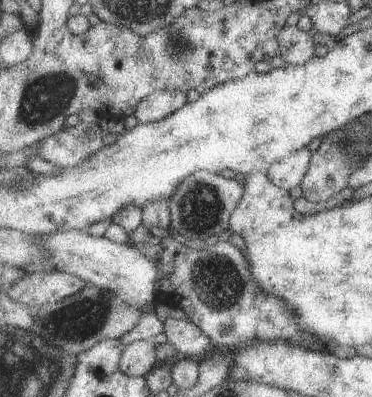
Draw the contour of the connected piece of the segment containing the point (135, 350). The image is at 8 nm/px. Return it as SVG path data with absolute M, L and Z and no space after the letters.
M136 340L126 346L121 368L132 377L147 377L159 366L157 344L153 340Z

